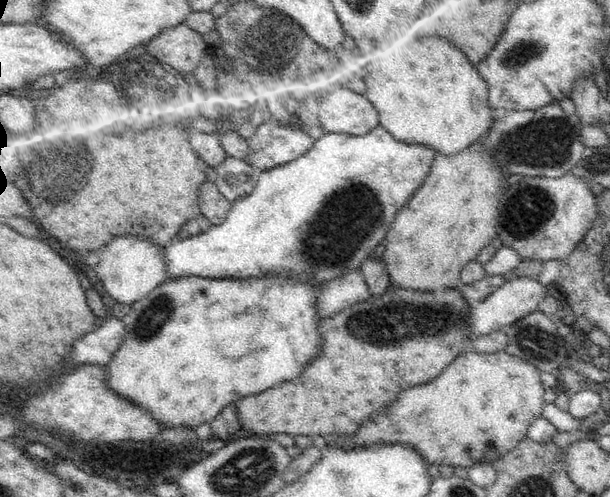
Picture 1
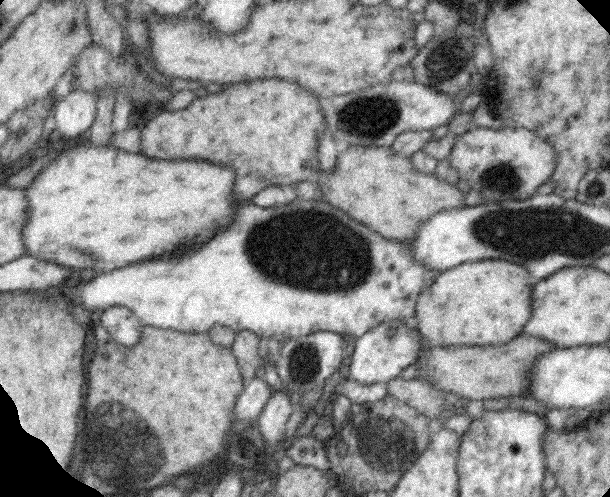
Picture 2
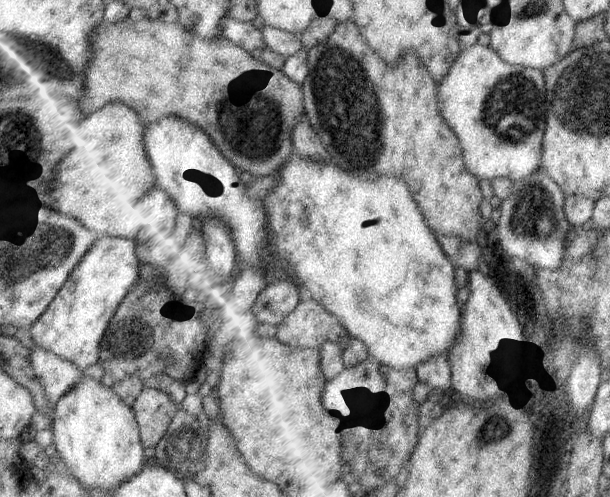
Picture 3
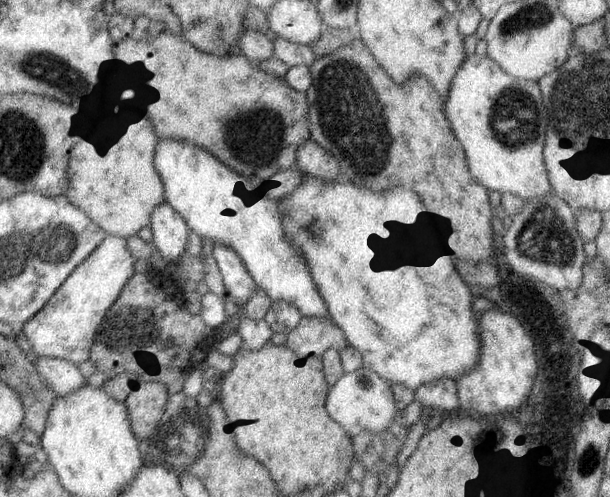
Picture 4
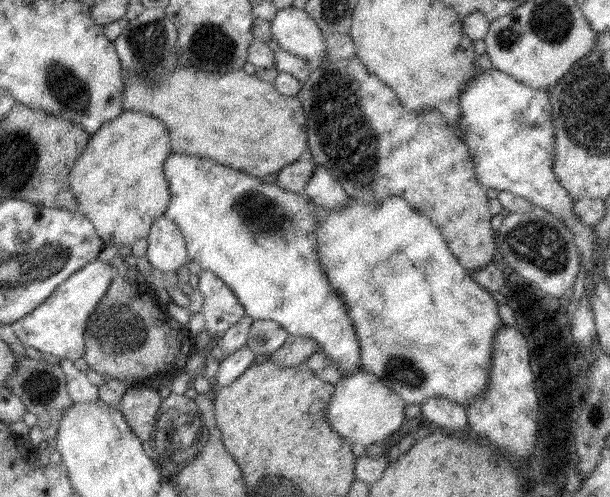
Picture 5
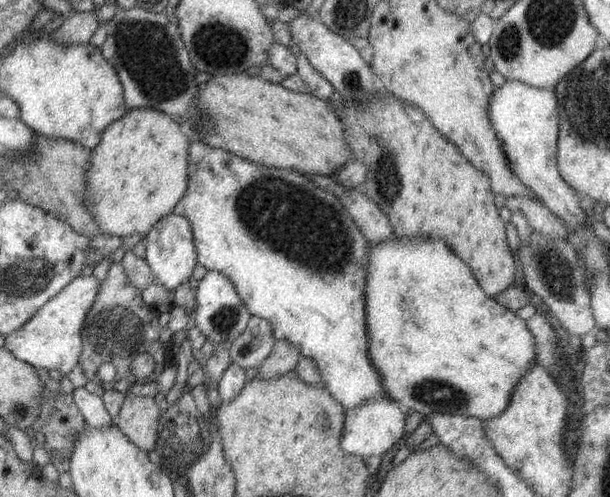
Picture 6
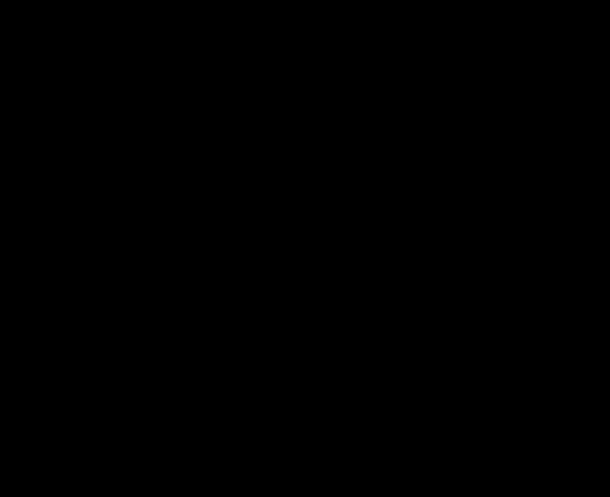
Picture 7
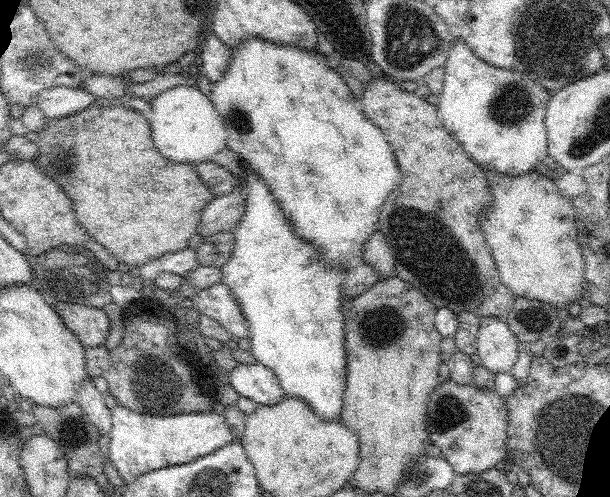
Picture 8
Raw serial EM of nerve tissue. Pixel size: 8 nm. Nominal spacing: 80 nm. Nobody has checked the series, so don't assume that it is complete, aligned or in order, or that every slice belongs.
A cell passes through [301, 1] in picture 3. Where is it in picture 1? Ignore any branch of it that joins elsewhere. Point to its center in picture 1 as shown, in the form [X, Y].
[516, 297]

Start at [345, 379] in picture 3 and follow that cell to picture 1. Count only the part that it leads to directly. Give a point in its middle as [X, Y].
[129, 267]

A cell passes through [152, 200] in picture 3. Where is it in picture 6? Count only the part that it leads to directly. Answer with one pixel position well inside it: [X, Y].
[168, 248]

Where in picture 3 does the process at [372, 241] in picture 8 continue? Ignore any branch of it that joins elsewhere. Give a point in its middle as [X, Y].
[305, 141]

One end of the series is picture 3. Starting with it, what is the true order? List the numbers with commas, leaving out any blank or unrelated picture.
3, 4, 8, 5, 1, 6, 2

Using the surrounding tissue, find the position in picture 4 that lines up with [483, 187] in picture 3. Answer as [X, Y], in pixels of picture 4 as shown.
[490, 198]

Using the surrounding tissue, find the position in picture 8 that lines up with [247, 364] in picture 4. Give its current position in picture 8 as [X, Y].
[158, 257]

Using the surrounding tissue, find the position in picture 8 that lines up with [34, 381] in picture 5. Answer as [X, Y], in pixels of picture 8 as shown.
[74, 442]

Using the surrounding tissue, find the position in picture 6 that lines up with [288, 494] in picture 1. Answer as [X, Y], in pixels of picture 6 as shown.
[559, 215]

